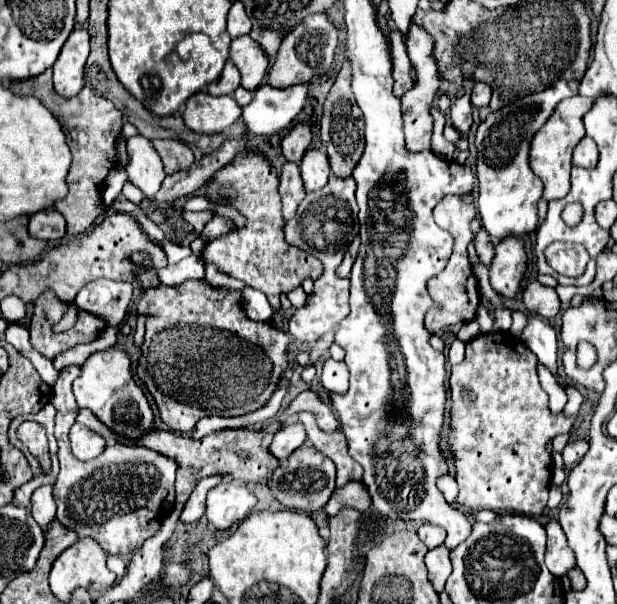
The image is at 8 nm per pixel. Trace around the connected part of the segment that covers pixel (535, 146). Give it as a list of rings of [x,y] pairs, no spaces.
[[[576,95],[572,99],[560,101],[556,105],[552,117],[548,117],[546,125],[536,131],[530,143],[530,169],[534,171],[536,177],[542,179],[544,183],[544,199],[562,199],[570,191],[570,169],[572,169],[572,149],[578,145],[578,141],[584,137],[584,123],[582,117],[592,109],[594,100],[588,97]]]

